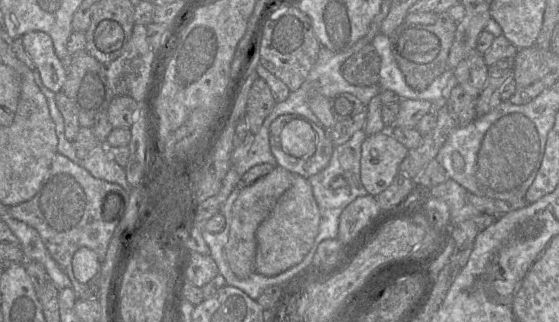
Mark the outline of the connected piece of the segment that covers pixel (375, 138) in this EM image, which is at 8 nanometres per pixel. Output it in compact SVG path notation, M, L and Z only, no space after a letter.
M386 130L366 137L361 147L360 177L368 194L376 197L390 186L408 151Z

